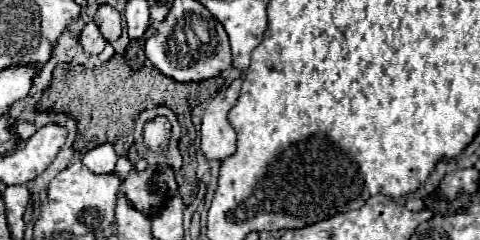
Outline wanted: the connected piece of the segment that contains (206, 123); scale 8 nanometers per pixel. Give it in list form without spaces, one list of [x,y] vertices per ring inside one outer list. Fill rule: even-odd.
[[[238,79],[228,89],[220,91],[202,117],[200,151],[208,161],[224,161],[236,153],[236,131],[226,117],[238,99],[240,83],[242,81]]]

